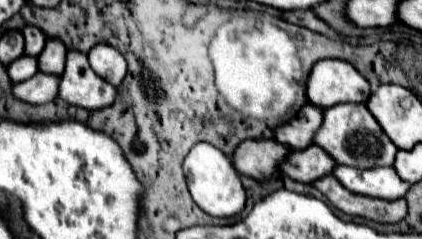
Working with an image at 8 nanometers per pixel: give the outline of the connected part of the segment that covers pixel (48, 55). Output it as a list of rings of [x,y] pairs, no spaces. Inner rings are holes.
[[[48,39],[48,45],[38,55],[38,71],[46,75],[62,75],[64,61],[66,61],[66,47],[60,41]]]

